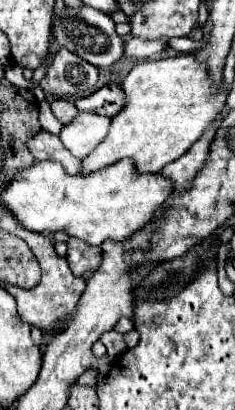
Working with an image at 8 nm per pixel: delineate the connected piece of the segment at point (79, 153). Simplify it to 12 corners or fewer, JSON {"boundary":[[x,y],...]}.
{"boundary":[[77,112],[59,138],[85,158],[107,136],[111,118]]}

